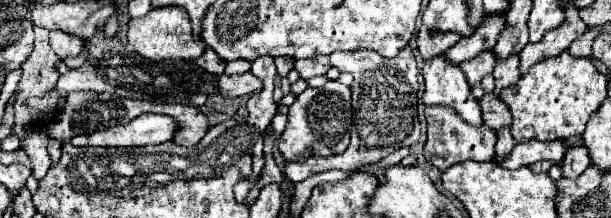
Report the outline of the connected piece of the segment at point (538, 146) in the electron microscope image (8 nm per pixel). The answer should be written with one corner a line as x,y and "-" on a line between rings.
528,140
528,142
516,144
504,160
494,158
494,162
498,162
506,170
516,170
520,166
530,166
530,164
540,162
540,160
560,162
564,158
564,152
566,152
566,146
562,140
552,140
552,142

